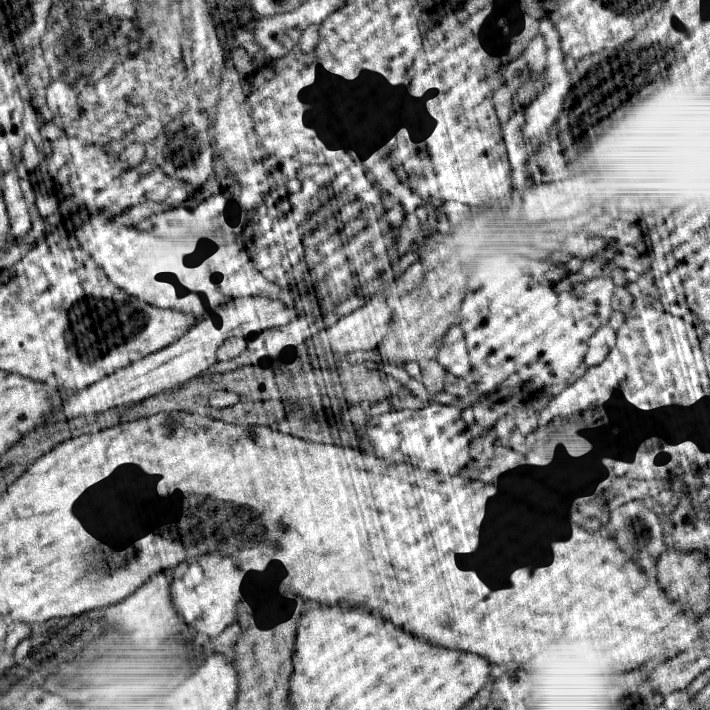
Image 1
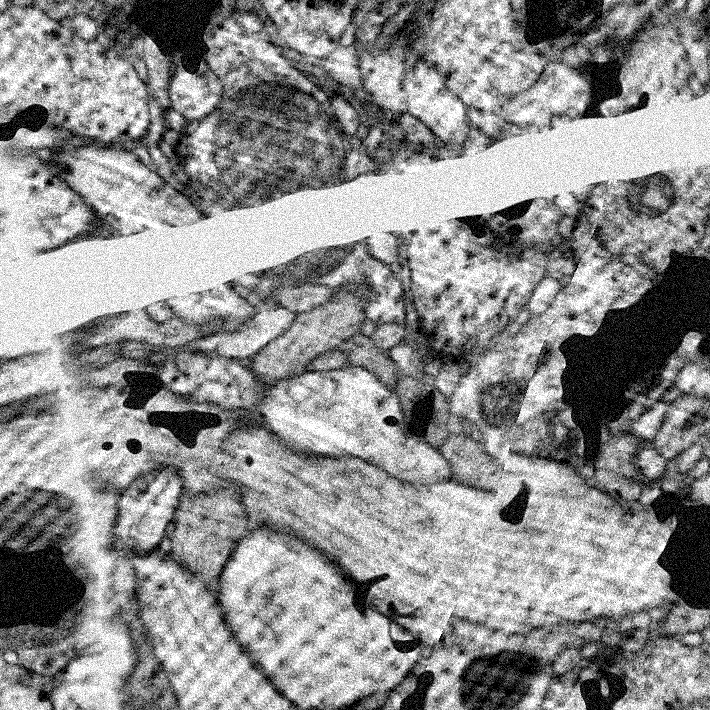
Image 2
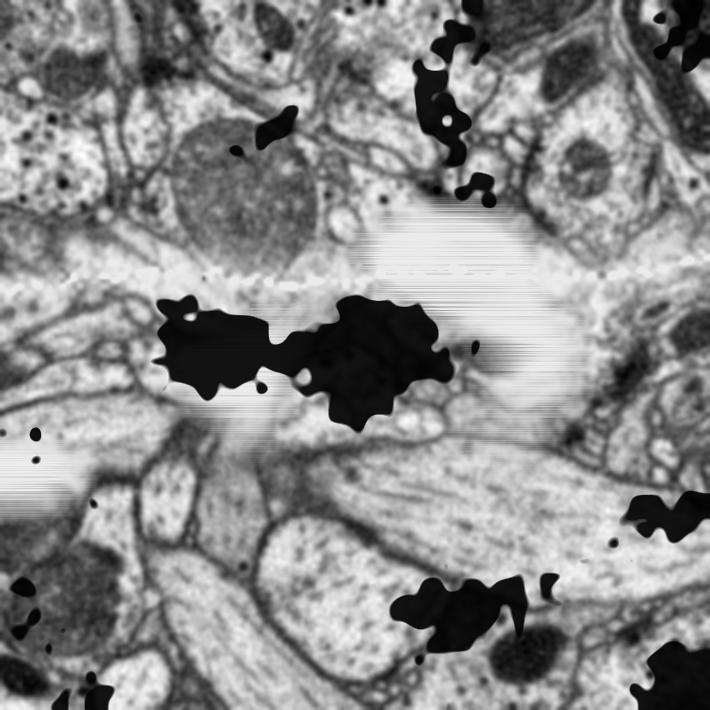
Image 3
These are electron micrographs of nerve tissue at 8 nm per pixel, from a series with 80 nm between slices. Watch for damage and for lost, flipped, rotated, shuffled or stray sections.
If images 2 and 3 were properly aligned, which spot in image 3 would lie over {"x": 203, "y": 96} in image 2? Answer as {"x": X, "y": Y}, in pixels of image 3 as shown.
{"x": 158, "y": 144}

